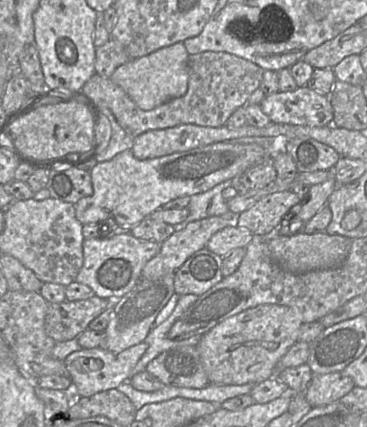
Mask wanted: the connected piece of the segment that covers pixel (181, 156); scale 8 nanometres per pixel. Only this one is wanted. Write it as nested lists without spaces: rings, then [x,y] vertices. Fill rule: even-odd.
[[[226,141],[147,160],[139,160],[131,150],[125,150],[110,160],[98,162],[90,170],[93,194],[74,204],[76,219],[81,224],[113,219],[118,225],[131,229],[165,203],[206,192],[269,156],[270,151],[259,144]]]

